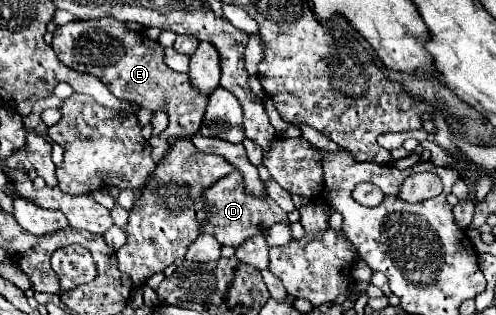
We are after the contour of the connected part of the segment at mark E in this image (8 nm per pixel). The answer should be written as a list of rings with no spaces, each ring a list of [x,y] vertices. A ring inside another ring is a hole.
[[[103,17],[95,21],[77,21],[67,23],[55,29],[53,43],[55,55],[67,67],[91,73],[101,79],[101,83],[121,101],[135,103],[149,111],[165,109],[169,117],[169,125],[163,135],[151,137],[151,157],[159,163],[171,141],[183,137],[191,137],[199,131],[199,121],[203,119],[203,105],[207,105],[207,97],[189,89],[189,81],[185,73],[175,73],[163,65],[163,47],[157,41],[151,41],[143,31],[127,29],[127,23],[121,23],[113,17]]]

